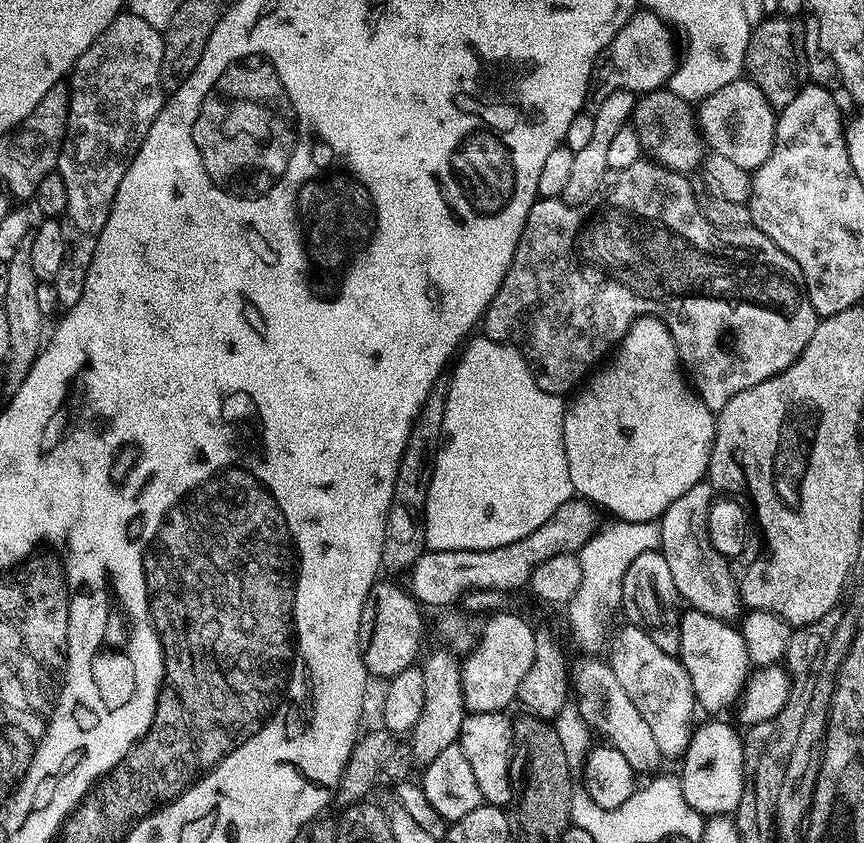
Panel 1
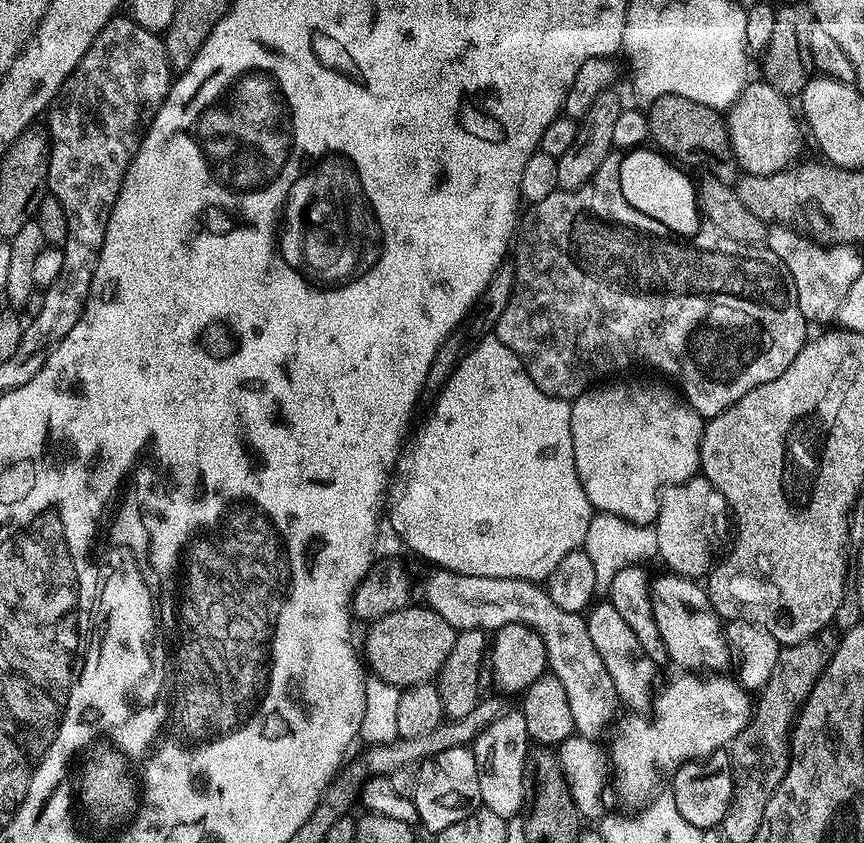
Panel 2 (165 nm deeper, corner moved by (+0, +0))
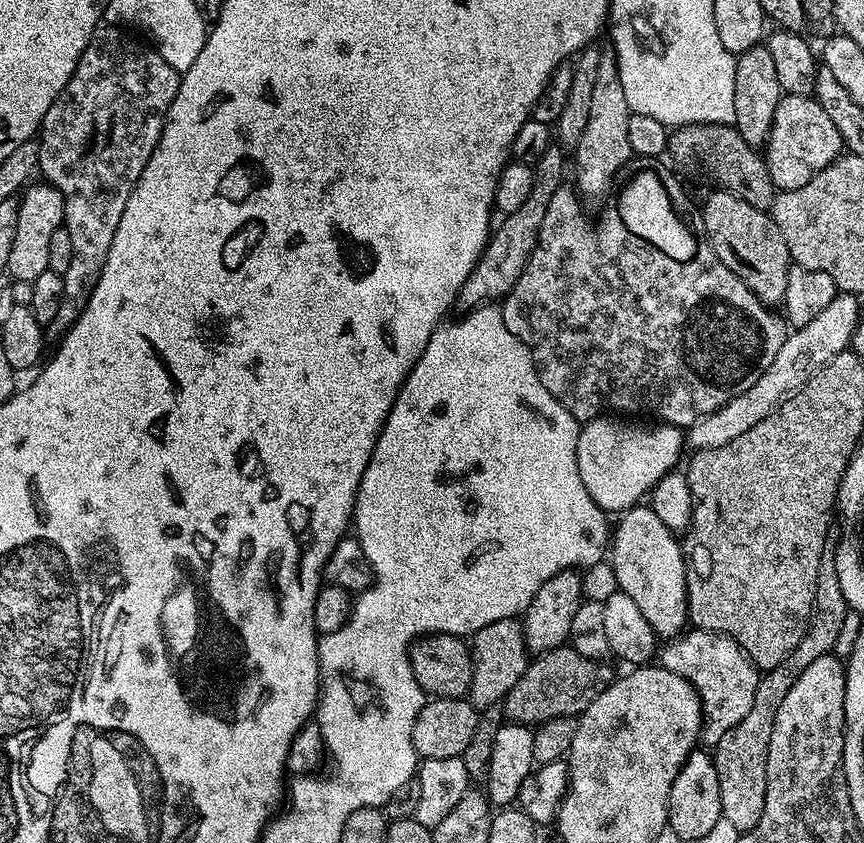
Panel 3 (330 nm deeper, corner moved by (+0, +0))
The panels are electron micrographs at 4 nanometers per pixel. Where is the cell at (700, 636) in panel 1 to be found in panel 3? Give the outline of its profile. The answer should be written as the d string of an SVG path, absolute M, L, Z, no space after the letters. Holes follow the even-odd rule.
M651 506L629 508L619 520L620 525L617 528L615 525L610 540L610 563L616 575L617 589L630 594L657 637L679 637L689 623L689 616L686 552L681 541L680 544L676 541L679 540L677 533L668 529Z

